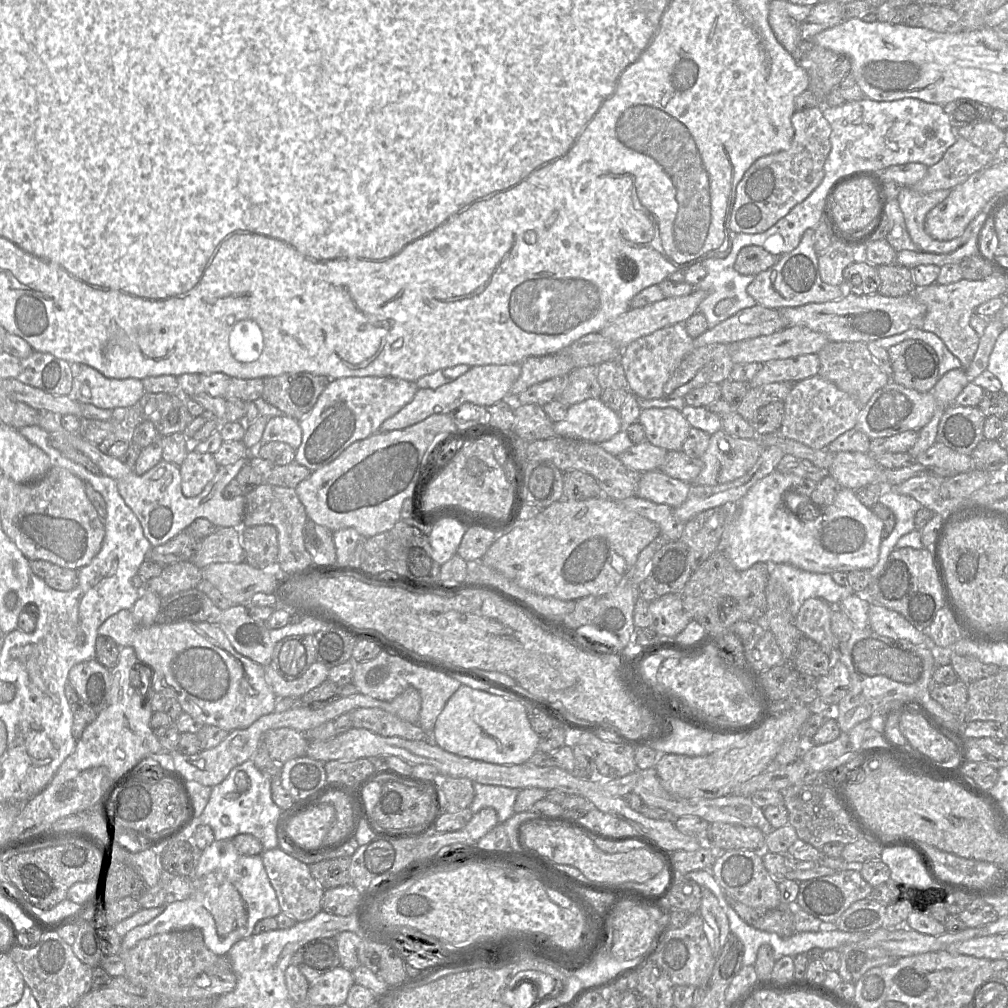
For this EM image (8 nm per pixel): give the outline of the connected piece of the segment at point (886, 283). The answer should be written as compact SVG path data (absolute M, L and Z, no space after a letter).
M898 264L877 267L880 286L878 293L884 296L899 297L915 292L911 269Z

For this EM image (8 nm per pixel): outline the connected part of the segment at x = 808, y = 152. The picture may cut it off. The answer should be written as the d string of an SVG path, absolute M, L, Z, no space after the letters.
M823 105L795 112L794 137L788 150L759 158L736 187L729 228L733 233L759 234L773 227L792 208L803 202L824 177L824 164L831 150L831 126L823 115Z

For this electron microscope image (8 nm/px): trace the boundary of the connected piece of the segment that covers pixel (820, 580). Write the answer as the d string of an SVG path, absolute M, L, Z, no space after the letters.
M785 563L771 565L770 580L777 581L788 594L790 611L794 617L798 614L804 601L809 598L820 598L832 606L838 606L843 599L854 593L849 585L837 584L829 573L808 572Z

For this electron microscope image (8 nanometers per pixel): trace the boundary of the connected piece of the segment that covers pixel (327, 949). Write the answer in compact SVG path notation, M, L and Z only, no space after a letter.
M319 938L300 948L292 957L291 965L297 967L309 984L340 966L335 938Z

